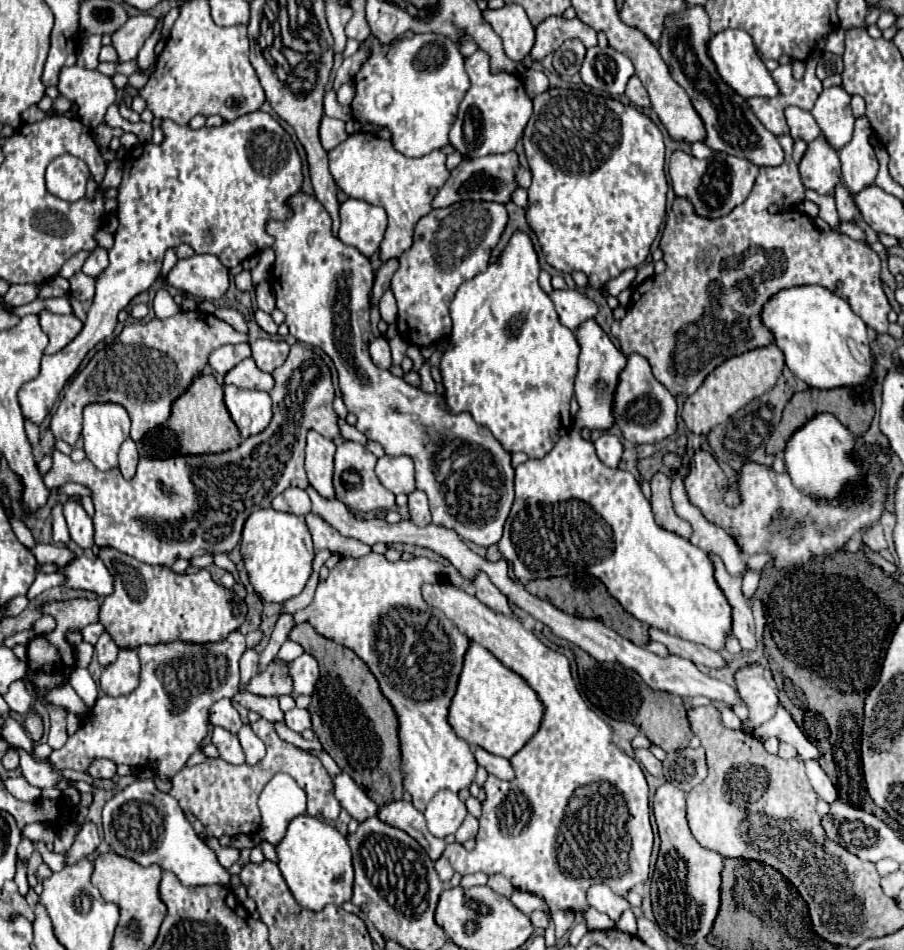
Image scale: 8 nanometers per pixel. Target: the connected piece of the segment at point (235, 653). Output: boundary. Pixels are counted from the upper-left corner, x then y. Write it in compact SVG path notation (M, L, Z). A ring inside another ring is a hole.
M235 630L227 640L219 644L163 644L163 648L155 646L143 646L137 650L139 660L141 660L141 682L139 686L127 694L127 696L101 696L93 710L89 712L85 724L69 736L63 748L55 750L49 760L55 764L57 770L53 770L49 764L33 762L33 758L19 750L21 756L21 770L23 776L27 778L29 784L37 786L43 790L43 798L59 798L61 792L55 788L55 784L61 780L59 770L71 768L85 772L87 764L93 758L107 758L115 764L127 764L131 768L151 768L157 772L161 780L171 780L191 758L191 754L201 746L203 738L209 732L209 708L221 698L233 698L235 692L239 690L239 660L243 652L247 650L245 646L245 636Z

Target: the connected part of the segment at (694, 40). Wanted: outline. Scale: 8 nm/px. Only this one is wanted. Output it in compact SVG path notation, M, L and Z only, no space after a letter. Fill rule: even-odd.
M689 6L687 12L679 12L679 16L667 18L667 28L663 30L663 40L659 42L659 54L669 66L671 76L679 86L685 88L697 114L705 122L707 128L705 144L717 152L741 156L759 168L781 166L785 162L785 154L783 148L779 146L777 136L771 134L759 122L747 100L721 80L713 60L707 54L709 40L711 40L711 30L705 8Z

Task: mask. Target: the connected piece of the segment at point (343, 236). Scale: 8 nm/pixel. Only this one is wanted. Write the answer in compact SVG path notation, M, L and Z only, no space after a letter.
M349 198L341 204L339 212L339 240L343 244L355 246L363 256L371 258L379 250L387 228L387 214L383 208Z

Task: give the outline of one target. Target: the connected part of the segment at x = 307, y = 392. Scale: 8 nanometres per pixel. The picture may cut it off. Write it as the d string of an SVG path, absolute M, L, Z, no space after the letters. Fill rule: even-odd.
M299 342L291 346L291 352L283 366L273 370L275 388L269 392L273 398L273 418L271 424L257 436L243 440L235 450L207 456L179 456L169 460L151 460L141 458L137 474L133 480L123 480L121 472L99 472L89 460L73 462L65 454L53 454L53 466L43 476L47 488L57 488L67 482L77 482L87 486L93 492L95 504L95 544L111 546L123 554L129 554L145 564L171 566L177 558L193 558L201 554L229 554L241 540L241 530L251 512L269 508L271 500L289 486L307 488L307 476L303 470L303 450L305 436L309 430L319 432L329 440L341 436L337 416L333 410L333 384L331 372L323 358L309 348L303 348Z

